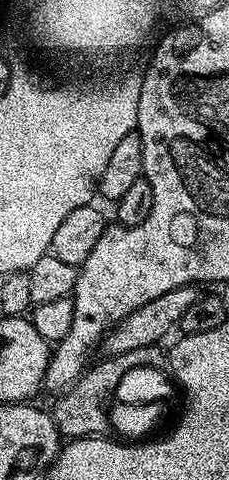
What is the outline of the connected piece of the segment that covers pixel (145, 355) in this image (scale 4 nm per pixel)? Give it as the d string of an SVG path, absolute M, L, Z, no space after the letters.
M158 345L140 347L140 351L128 351L124 355L106 357L102 362L91 364L83 373L82 377L73 387L67 389L65 393L57 398L58 401L52 408L52 416L55 426L66 439L76 437L100 437L109 434L110 421L106 418L106 404L110 401L110 392L129 375L133 369L138 369L141 365L158 366L164 359L164 353Z

